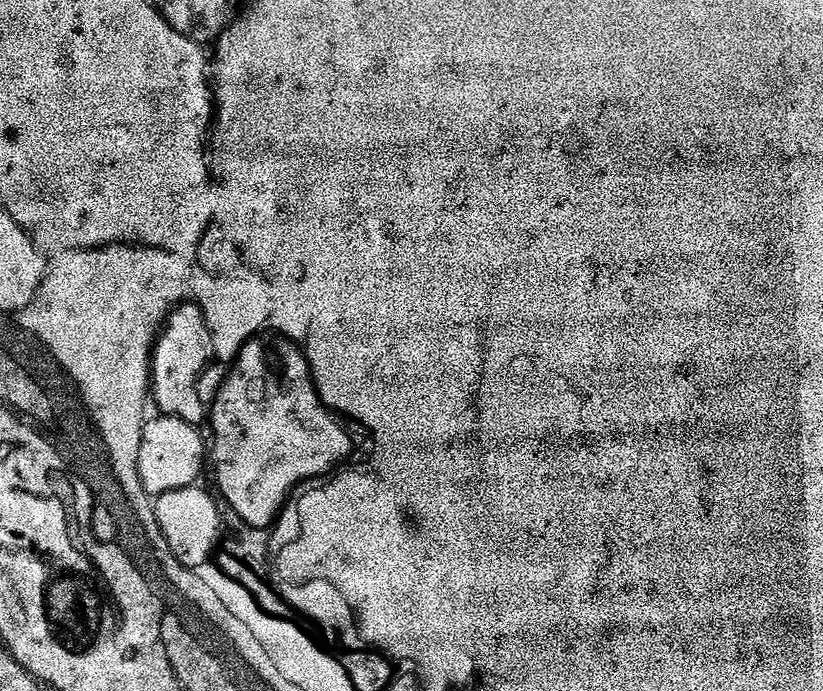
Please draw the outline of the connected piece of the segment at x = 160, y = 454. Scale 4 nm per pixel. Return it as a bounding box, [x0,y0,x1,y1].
[135,402,211,498]

